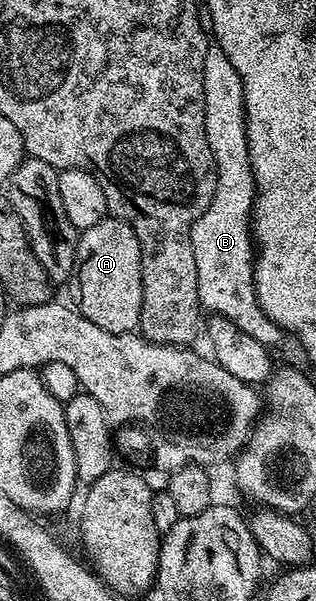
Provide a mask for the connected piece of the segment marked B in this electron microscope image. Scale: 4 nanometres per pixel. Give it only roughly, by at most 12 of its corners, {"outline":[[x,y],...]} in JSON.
{"outline":[[202,65],[214,197],[192,226],[200,306],[275,348],[252,280],[256,182],[238,69]]}

